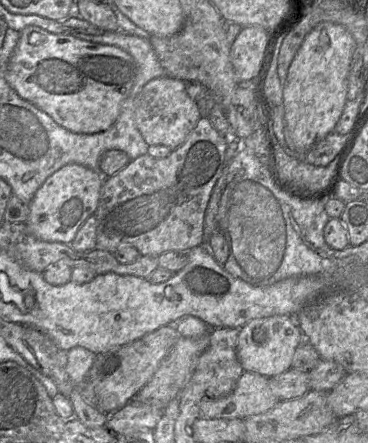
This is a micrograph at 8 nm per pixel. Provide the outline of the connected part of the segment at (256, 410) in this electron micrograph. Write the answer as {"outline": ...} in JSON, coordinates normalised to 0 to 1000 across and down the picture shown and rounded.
{"outline":[[[660,837],[633,883],[598,898],[554,896],[541,910],[541,944],[666,946],[717,932],[758,905],[742,892],[731,853]]]}

